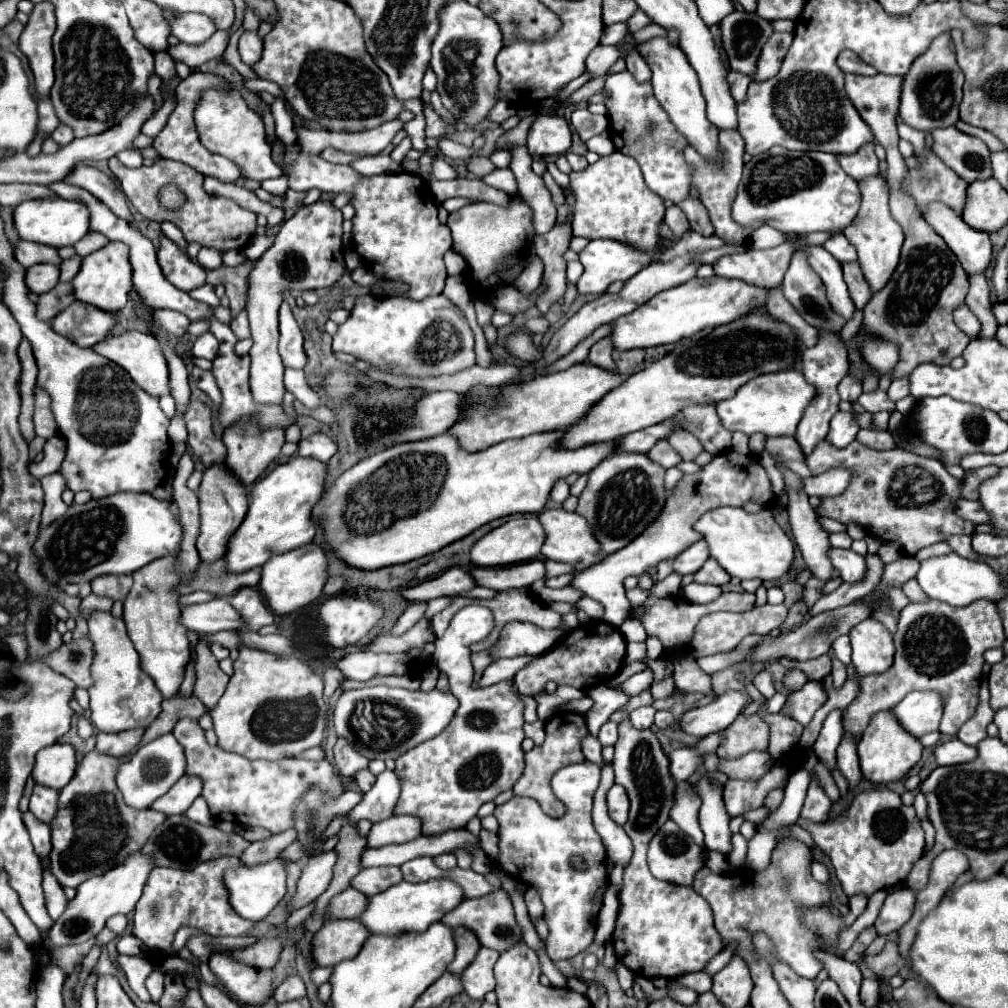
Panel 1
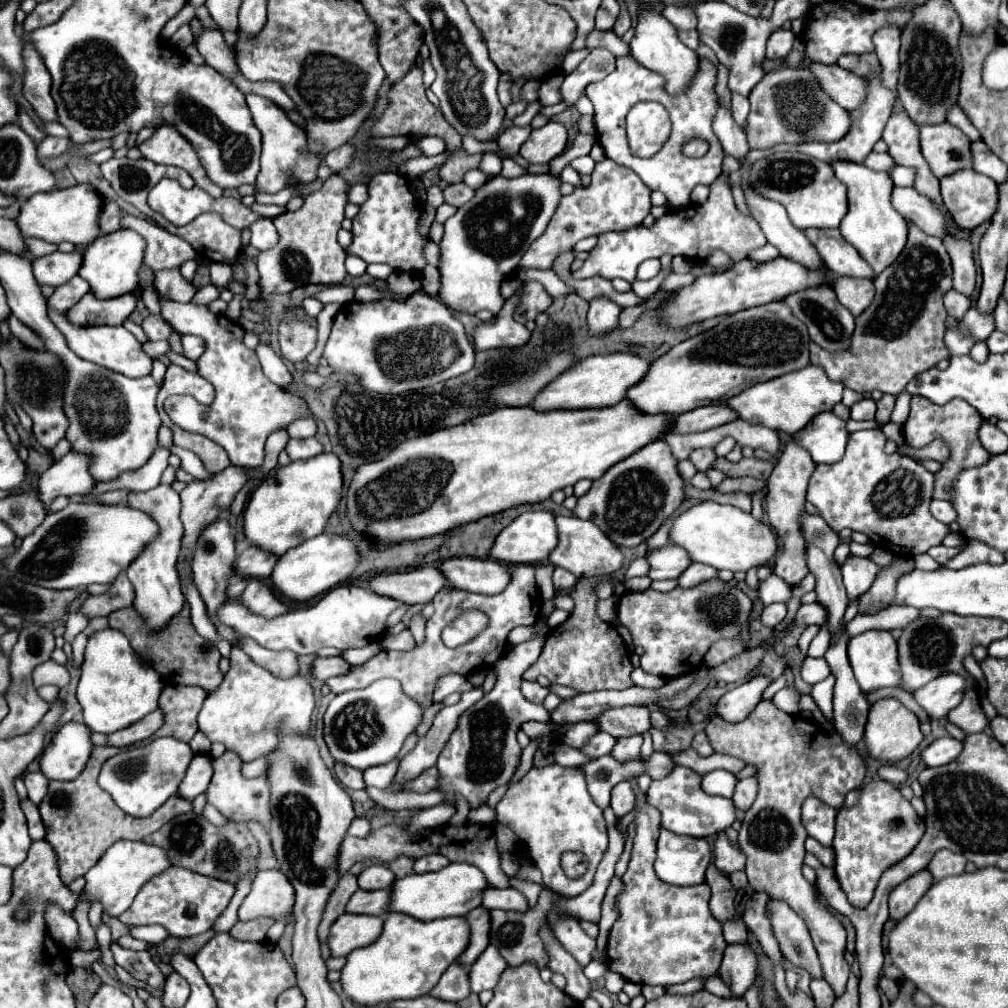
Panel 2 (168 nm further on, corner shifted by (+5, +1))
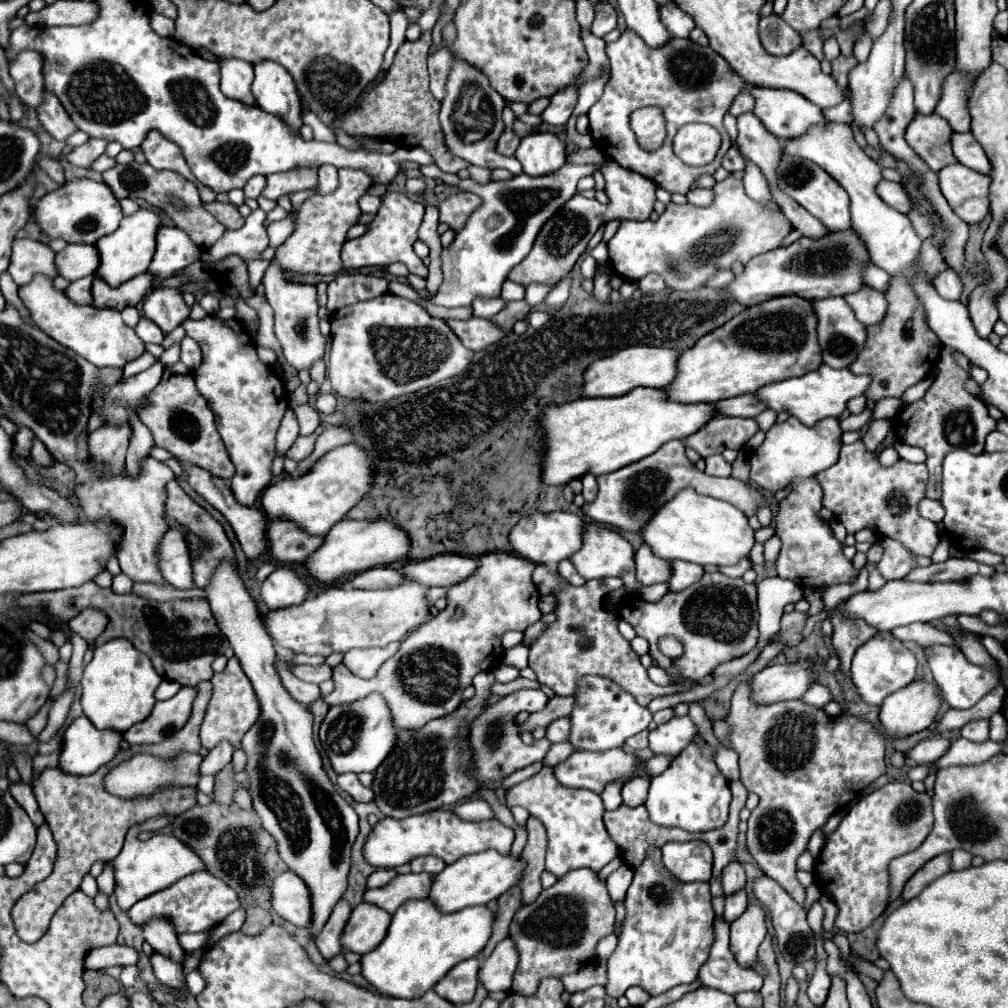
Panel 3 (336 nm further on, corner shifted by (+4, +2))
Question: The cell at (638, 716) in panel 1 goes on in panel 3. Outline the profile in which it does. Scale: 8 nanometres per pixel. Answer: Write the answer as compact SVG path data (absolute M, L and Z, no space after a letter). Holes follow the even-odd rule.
M586 676L580 682L580 692L576 694L576 706L572 710L572 734L570 742L576 750L610 750L620 748L626 738L642 732L652 722L652 712L640 706L628 692L610 680L600 676Z

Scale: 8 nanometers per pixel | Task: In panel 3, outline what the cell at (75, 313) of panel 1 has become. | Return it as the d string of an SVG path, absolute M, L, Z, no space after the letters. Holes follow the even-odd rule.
M150 272L136 276L136 280L128 280L118 288L110 288L102 278L94 276L92 284L92 306L94 308L112 308L122 312L126 306L136 306L148 292L152 284Z

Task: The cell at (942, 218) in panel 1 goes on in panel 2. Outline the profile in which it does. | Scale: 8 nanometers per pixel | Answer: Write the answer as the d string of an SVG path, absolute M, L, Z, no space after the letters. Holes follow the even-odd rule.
M893 187L891 205L927 235L943 237L943 217L939 217L939 209L935 209L927 197L915 193L913 187Z

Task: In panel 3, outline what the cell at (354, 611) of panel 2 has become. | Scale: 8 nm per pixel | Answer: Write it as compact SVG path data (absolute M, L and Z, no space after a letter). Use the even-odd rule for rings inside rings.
M406 582L388 590L356 590L332 586L298 606L272 610L260 618L266 632L282 648L288 648L296 654L344 654L352 648L386 646L388 642L402 640L408 632L424 624L430 616L424 594L426 588L416 582Z

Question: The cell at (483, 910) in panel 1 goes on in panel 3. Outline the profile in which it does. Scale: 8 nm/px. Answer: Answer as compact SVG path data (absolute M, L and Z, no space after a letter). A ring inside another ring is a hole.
M588 868L572 870L558 882L542 890L536 902L516 910L510 924L510 938L520 954L514 972L512 992L530 996L546 976L576 972L596 956L596 944L602 936L614 932L614 906L610 904L606 884ZM588 960L588 962L586 962Z

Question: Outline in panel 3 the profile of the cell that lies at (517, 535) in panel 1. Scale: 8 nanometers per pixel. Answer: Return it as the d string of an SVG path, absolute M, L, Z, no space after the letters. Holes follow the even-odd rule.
M548 512L548 514L536 514L536 516L526 516L512 528L512 536L508 536L510 546L514 554L520 558L532 560L534 564L546 564L546 566L556 566L560 560L566 560L572 556L580 546L582 546L582 524L584 520L576 514L568 512Z

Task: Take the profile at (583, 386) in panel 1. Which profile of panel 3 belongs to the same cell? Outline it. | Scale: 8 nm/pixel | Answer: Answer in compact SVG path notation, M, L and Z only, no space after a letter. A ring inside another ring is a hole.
M628 346L612 356L594 360L584 370L584 388L580 390L580 396L582 398L614 398L614 396L624 396L638 386L664 388L676 376L676 358L678 358L678 350L656 348L656 346Z

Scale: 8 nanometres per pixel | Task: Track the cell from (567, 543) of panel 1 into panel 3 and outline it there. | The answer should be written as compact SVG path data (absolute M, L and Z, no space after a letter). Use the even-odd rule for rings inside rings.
M594 522L584 524L584 546L570 556L570 562L574 564L576 572L584 578L584 580L592 580L592 578L606 578L606 576L618 576L624 580L624 588L628 592L638 592L642 588L642 584L636 584L636 572L634 572L634 550L632 544L628 540L624 540L618 532L598 526Z

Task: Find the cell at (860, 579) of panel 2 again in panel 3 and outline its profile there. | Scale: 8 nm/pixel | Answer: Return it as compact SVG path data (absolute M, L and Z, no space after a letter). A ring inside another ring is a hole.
M884 540L884 556L882 560L876 564L878 572L882 574L882 578L886 582L890 580L898 580L898 578L904 578L912 568L914 568L914 562L912 562L912 554L896 540Z

